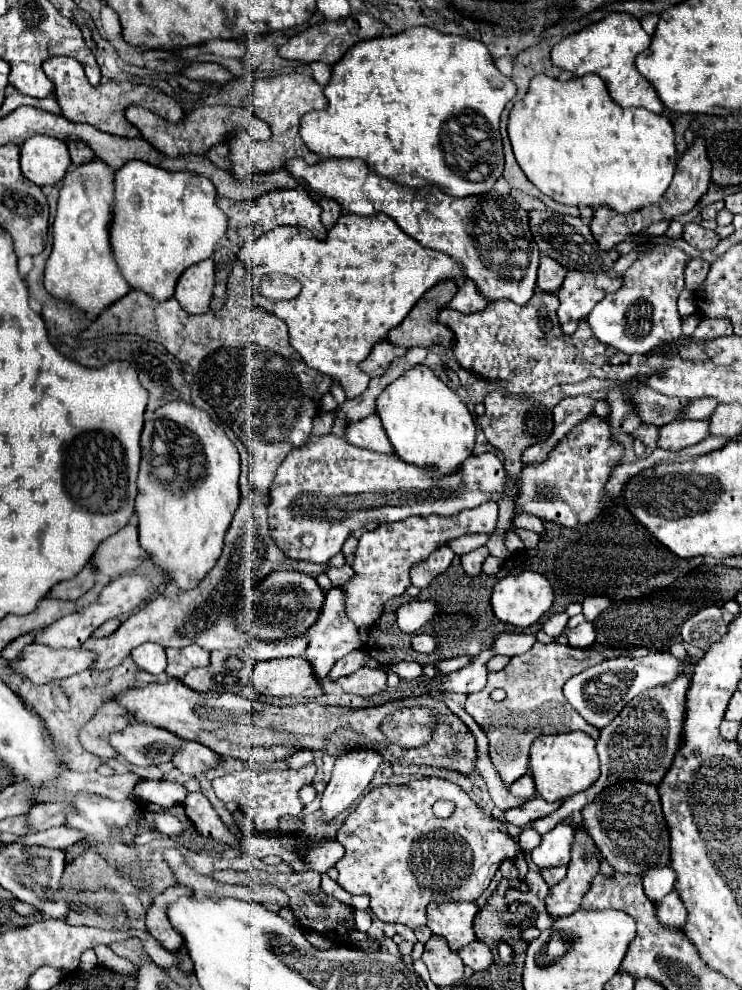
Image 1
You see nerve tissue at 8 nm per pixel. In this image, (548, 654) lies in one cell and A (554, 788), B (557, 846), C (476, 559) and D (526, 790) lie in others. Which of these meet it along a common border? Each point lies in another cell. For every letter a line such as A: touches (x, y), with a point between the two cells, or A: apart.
A: touches (556, 733)
B: apart
C: apart
D: touches (520, 778)

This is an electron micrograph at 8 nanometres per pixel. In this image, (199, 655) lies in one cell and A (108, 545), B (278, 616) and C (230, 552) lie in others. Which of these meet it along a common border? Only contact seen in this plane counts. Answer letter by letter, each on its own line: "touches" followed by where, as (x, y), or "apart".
A: apart
B: apart
C: touches (190, 644)

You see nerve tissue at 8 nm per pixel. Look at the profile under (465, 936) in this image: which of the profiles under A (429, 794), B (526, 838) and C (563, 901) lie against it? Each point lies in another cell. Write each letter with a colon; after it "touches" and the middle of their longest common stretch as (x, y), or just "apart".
A: touches (443, 901)
B: apart
C: apart

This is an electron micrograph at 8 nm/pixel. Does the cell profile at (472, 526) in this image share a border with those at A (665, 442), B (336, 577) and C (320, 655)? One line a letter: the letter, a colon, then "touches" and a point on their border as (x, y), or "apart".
A: apart
B: touches (351, 577)
C: touches (343, 610)

